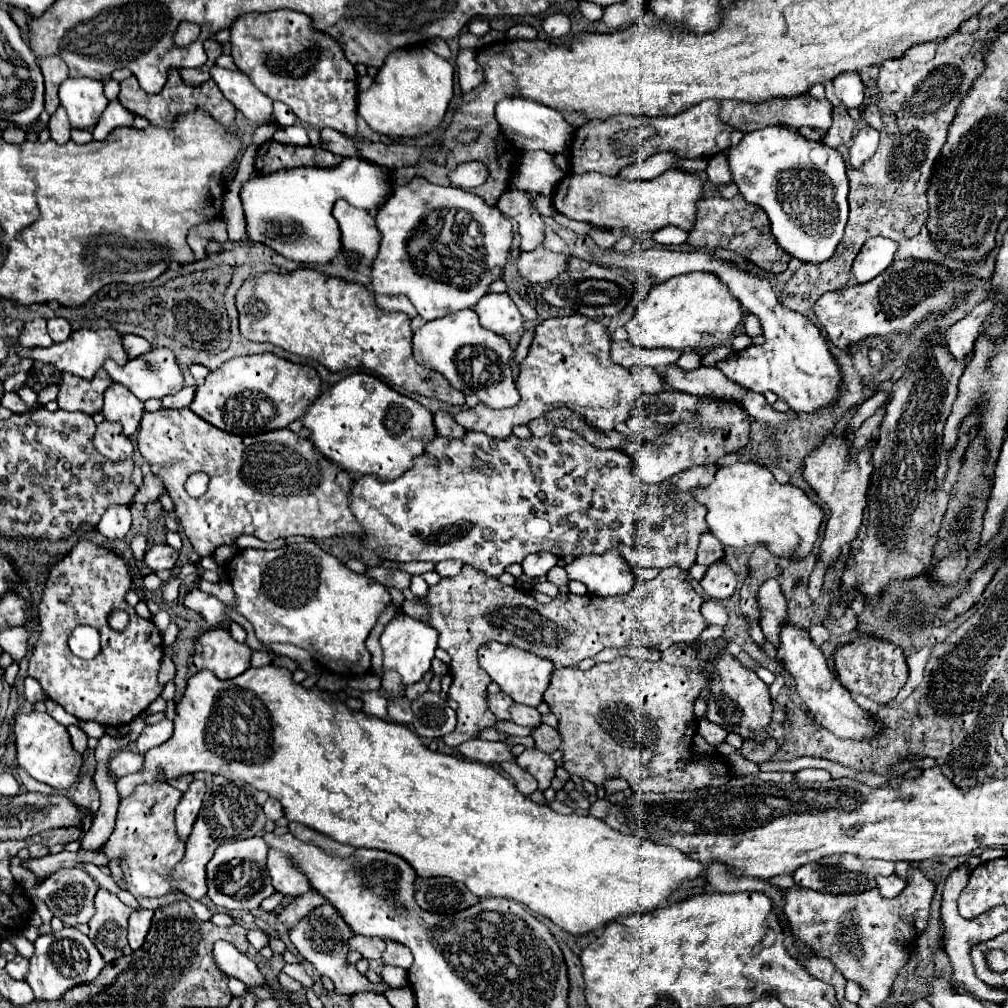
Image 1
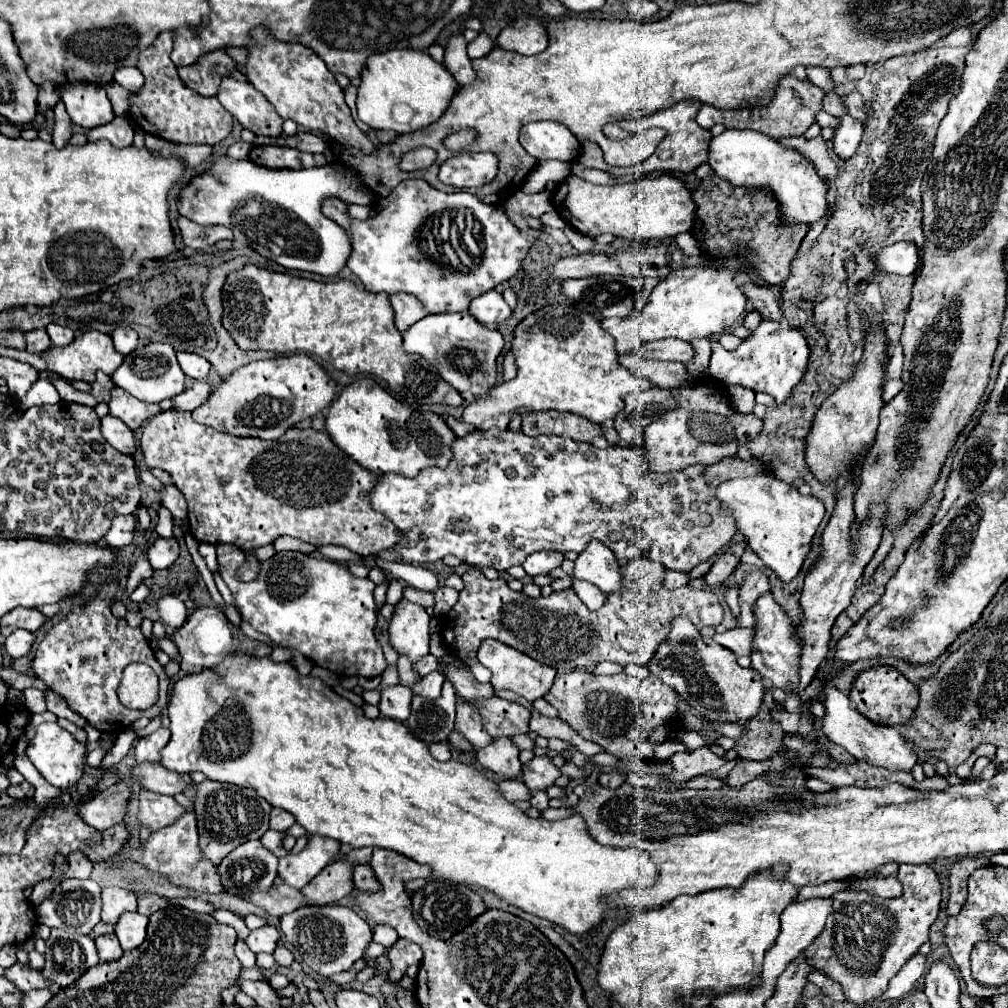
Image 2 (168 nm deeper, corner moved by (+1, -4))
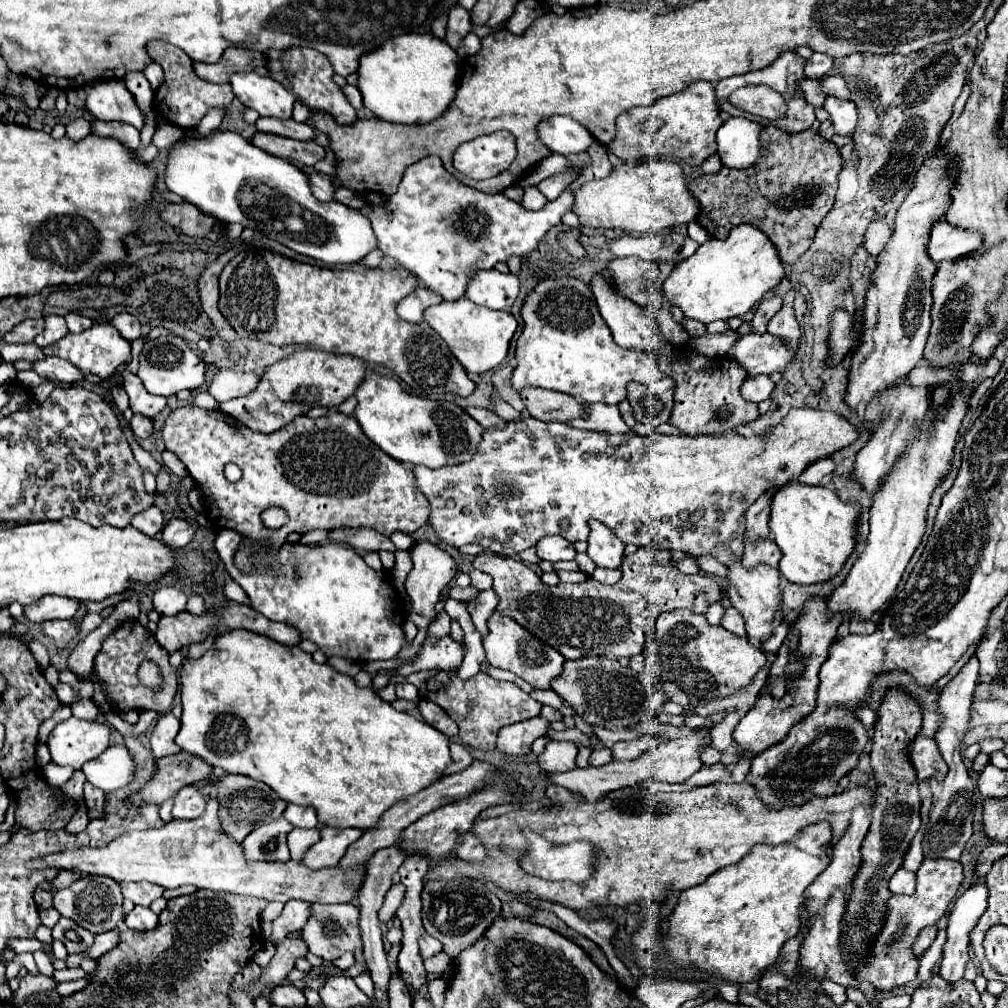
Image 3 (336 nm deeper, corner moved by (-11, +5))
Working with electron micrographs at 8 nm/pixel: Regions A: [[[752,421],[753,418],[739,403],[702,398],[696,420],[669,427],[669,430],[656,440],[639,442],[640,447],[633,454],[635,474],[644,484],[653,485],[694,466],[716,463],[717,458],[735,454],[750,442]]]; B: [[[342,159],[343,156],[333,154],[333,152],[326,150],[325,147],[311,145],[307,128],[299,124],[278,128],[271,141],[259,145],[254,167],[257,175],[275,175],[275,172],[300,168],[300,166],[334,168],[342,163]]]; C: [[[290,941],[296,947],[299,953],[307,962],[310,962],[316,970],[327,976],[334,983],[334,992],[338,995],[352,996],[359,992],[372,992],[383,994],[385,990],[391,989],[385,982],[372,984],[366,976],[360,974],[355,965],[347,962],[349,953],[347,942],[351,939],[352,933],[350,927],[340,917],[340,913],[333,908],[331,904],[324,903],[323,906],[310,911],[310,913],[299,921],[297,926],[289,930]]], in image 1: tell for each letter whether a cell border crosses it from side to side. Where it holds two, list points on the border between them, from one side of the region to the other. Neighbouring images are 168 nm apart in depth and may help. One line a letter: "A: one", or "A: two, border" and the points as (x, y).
A: one
B: two, border (273, 138), (275, 141), (286, 144), (310, 145)
C: one

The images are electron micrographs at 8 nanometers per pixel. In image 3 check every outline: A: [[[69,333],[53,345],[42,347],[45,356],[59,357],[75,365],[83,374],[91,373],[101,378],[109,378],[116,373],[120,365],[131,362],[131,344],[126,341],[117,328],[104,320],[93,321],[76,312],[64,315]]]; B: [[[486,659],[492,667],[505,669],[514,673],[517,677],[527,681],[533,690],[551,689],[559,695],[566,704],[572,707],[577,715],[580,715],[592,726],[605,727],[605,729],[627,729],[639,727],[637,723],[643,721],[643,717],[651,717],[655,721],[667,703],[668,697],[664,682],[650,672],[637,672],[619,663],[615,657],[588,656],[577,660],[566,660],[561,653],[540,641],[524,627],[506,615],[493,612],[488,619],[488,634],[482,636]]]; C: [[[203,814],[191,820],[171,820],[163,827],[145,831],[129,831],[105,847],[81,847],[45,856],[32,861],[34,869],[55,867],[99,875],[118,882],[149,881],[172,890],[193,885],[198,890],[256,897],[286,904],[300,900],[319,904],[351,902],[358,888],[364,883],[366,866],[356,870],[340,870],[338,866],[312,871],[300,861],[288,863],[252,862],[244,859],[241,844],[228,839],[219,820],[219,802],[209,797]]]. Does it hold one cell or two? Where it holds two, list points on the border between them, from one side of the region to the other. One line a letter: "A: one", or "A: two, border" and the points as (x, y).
A: two, border (94, 321), (81, 332), (69, 333)
B: two, border (566, 660), (562, 664), (560, 672), (551, 681), (551, 688)
C: one

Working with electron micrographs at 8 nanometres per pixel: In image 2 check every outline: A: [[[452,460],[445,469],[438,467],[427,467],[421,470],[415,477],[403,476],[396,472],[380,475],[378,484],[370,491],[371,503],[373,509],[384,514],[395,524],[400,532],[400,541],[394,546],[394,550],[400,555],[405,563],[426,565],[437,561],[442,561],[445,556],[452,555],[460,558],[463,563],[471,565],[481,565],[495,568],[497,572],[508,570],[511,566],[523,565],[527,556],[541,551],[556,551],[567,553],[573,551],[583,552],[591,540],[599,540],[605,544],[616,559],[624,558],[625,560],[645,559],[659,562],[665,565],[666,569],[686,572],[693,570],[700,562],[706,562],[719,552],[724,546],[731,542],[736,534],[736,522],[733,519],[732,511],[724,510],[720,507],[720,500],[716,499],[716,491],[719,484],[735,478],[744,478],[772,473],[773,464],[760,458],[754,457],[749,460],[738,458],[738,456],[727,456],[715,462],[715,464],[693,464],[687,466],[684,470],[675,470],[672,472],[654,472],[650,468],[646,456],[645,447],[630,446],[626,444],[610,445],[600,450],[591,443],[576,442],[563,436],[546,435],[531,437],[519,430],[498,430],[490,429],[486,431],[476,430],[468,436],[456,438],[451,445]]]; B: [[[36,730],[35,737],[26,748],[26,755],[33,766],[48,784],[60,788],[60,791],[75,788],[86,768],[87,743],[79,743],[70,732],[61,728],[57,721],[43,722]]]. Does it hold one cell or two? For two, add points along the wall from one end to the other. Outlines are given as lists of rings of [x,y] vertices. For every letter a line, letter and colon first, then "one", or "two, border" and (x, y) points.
A: one
B: one

